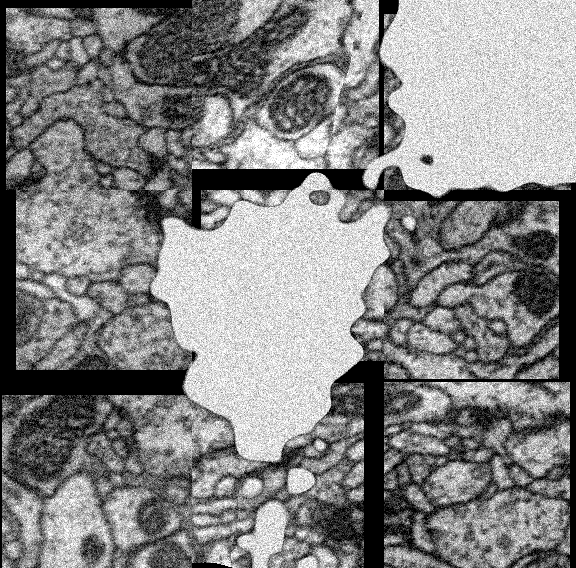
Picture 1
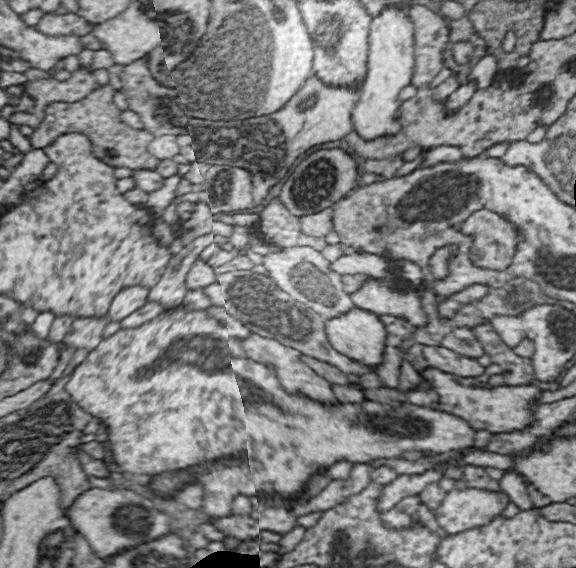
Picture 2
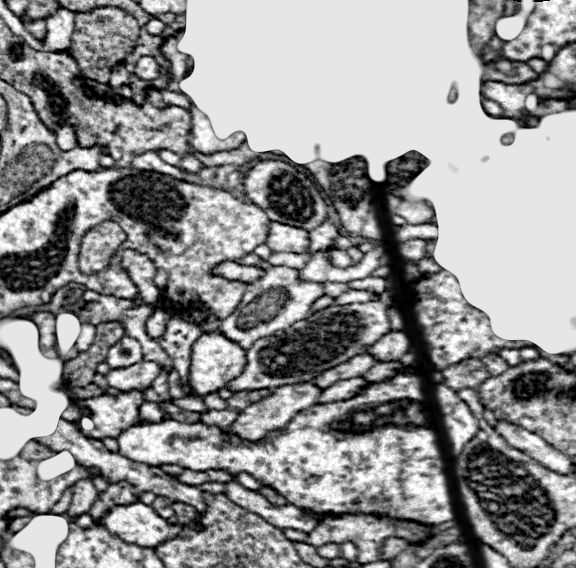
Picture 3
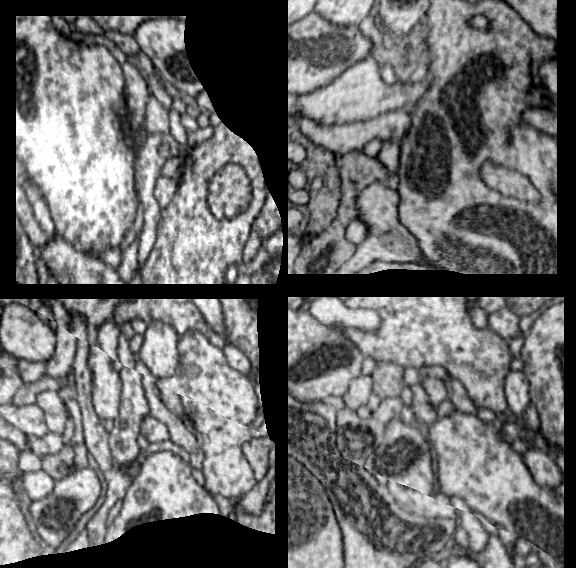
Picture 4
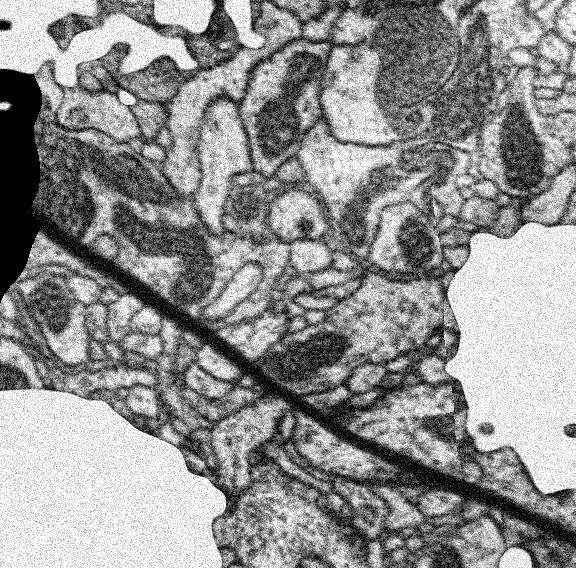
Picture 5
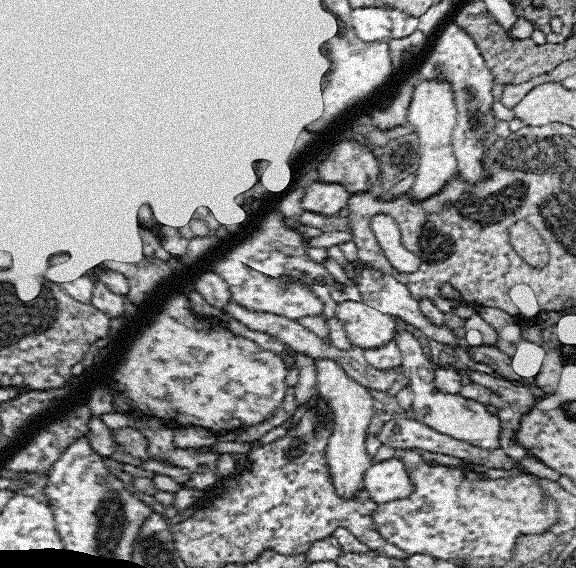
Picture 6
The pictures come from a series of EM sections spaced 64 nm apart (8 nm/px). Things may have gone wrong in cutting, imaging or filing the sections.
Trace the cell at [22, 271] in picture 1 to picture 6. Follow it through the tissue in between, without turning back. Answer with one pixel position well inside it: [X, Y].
[5, 258]

